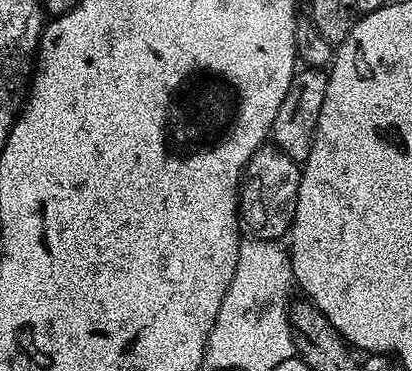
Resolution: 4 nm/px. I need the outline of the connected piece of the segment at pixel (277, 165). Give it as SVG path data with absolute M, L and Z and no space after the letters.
M264 144L247 165L239 191L239 220L248 238L256 241L278 242L286 238L297 211L297 195L301 187L300 162L289 159L274 144Z

